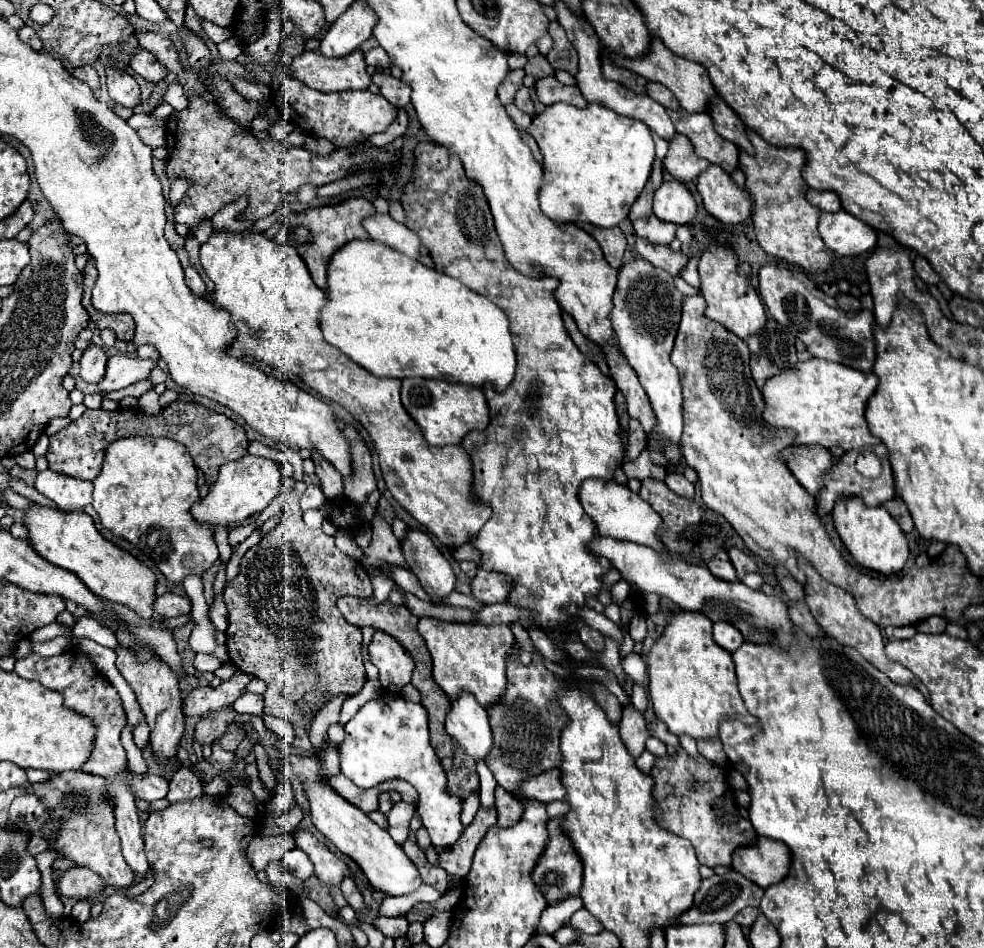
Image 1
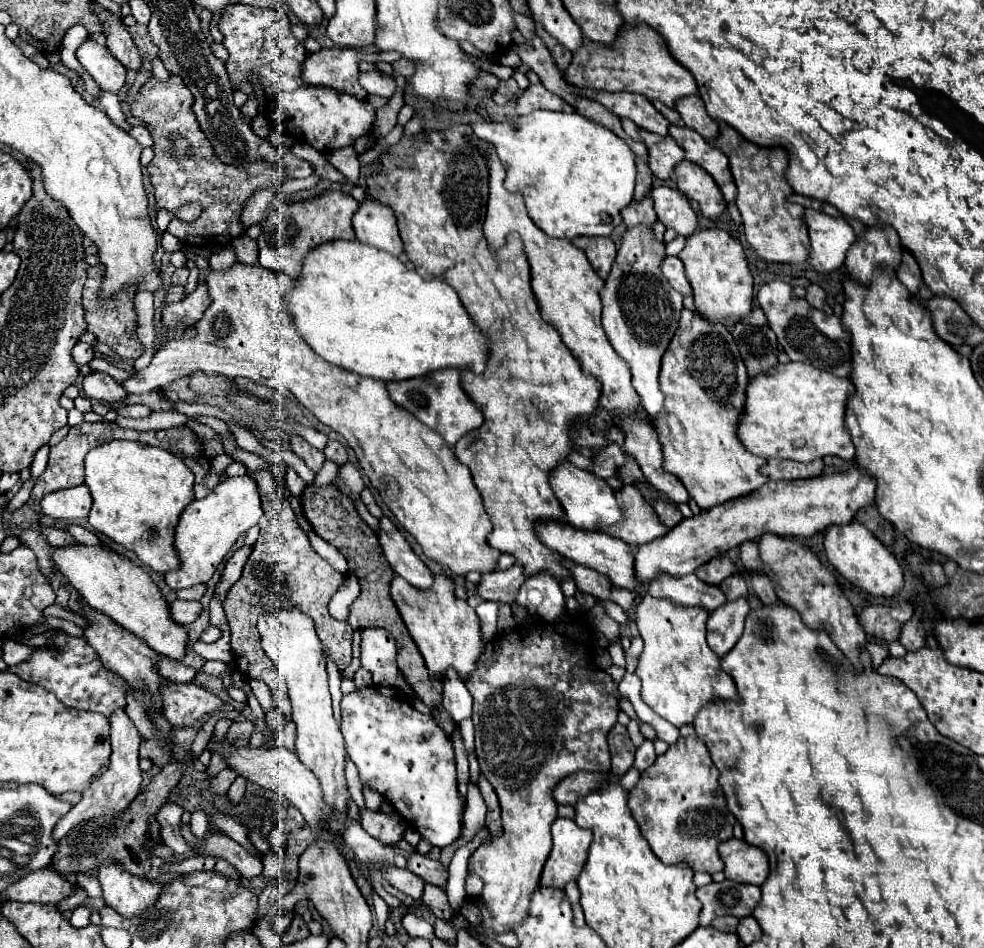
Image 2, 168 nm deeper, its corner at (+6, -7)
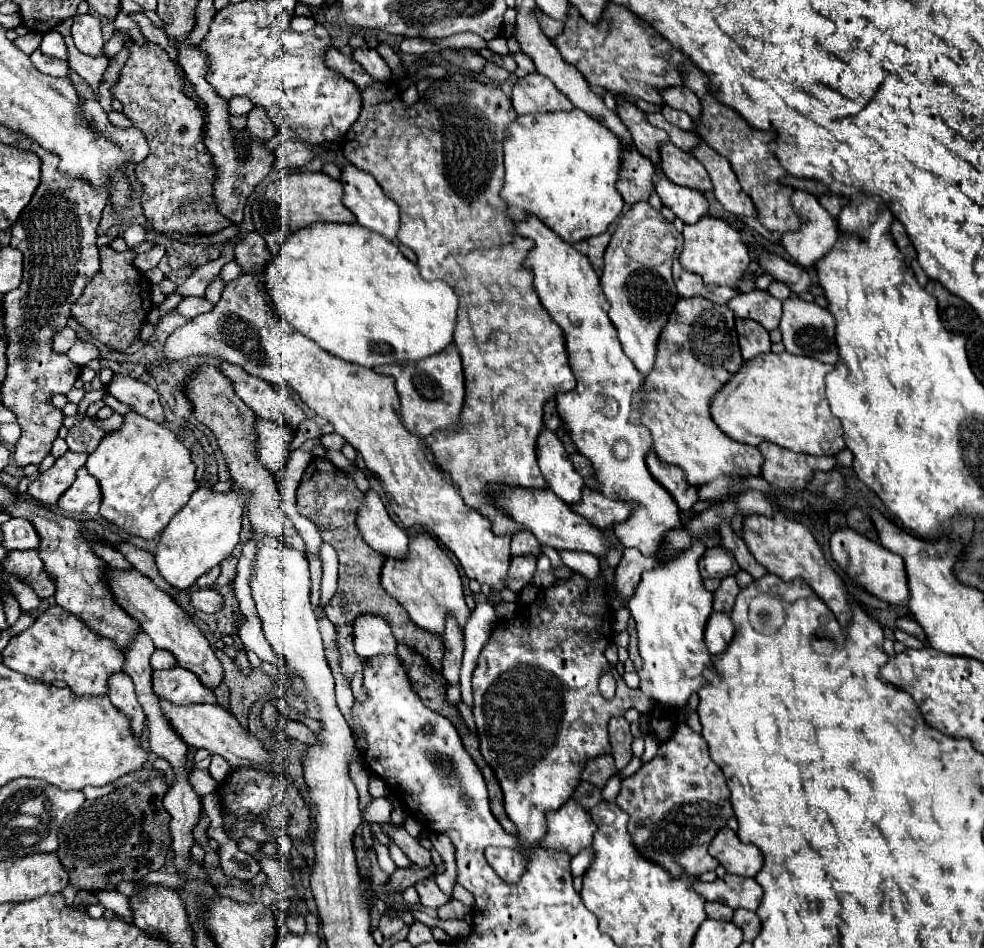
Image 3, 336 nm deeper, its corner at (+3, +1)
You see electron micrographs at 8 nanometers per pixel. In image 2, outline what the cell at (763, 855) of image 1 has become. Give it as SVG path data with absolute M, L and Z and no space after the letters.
M731 838L721 842L719 856L725 864L725 878L733 882L761 886L769 874L767 854L761 848L749 846L743 840Z

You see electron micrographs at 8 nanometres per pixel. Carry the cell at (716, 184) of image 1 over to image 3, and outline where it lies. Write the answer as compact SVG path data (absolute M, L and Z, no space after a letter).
M666 142L660 148L660 156L662 170L672 182L676 182L678 186L698 190L702 194L712 192L712 182L708 178L706 168L692 154L682 152L678 146L672 146L672 142Z

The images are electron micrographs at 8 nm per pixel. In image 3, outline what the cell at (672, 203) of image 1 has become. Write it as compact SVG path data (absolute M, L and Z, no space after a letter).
M668 178L656 182L656 192L662 198L662 204L670 208L684 224L694 224L708 212L708 202L700 192L682 188Z

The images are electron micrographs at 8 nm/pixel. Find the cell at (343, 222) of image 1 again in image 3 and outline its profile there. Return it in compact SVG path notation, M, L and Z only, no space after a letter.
M298 172L270 184L266 192L254 200L252 218L256 232L266 240L272 258L276 258L276 254L280 252L280 244L286 242L286 238L294 234L294 230L298 228L316 222L344 222L344 224L356 222L354 214L342 204L342 196L344 196L342 182L332 180L328 174L322 172L302 172L302 174Z

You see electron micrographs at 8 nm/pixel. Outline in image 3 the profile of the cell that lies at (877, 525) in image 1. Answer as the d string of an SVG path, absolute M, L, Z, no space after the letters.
M842 526L836 528L836 532L830 536L830 552L832 558L836 560L836 564L860 586L864 586L870 594L874 594L876 598L896 606L908 600L908 584L906 584L906 570L904 570L904 562L898 554L886 550L884 546L880 546L878 542L872 542L870 538L858 534L856 530Z

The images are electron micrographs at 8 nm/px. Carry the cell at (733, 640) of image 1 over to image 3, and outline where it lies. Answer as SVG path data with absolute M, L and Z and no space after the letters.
M712 612L710 620L706 624L706 634L704 634L708 650L712 654L724 652L728 648L728 644L732 642L732 638L734 638L734 624L732 624L730 614Z

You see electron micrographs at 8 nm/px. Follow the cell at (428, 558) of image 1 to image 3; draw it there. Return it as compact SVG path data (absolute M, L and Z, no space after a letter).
M374 490L366 492L356 524L368 546L372 546L376 552L394 560L408 556L408 534L388 516L380 496Z

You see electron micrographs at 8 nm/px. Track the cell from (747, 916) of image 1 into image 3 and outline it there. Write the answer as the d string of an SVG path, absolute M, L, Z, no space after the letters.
M706 902L706 914L712 920L732 920L734 910L730 906L720 904L720 902Z

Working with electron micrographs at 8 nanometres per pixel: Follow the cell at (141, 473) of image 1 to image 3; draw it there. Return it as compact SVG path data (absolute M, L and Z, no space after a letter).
M136 412L126 414L118 432L102 438L98 448L88 456L86 470L100 482L102 502L100 516L124 532L156 540L170 520L198 488L188 448L164 426Z

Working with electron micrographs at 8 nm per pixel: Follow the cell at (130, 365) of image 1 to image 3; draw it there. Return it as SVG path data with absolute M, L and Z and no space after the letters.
M240 274L236 280L224 286L220 302L212 308L212 312L200 314L192 320L188 320L184 326L176 328L164 342L164 360L166 362L180 362L192 356L212 358L212 360L224 360L228 364L242 366L248 374L258 376L274 386L290 386L296 390L302 398L302 402L312 408L318 416L328 420L334 426L334 432L346 438L348 444L352 444L364 458L368 470L380 478L384 484L384 494L404 524L404 528L424 526L428 532L436 534L436 538L460 560L464 572L468 578L478 580L480 584L490 584L492 588L504 588L504 578L510 564L510 536L494 536L492 522L484 518L474 508L466 506L460 498L454 484L444 480L442 472L434 462L426 458L426 446L422 438L412 436L410 430L406 430L398 408L400 398L394 388L394 378L374 372L372 368L364 368L358 364L344 362L326 350L322 350L318 344L314 344L310 338L300 334L296 328L288 326L284 318L276 314L276 310L268 302L268 282L260 282L258 274Z

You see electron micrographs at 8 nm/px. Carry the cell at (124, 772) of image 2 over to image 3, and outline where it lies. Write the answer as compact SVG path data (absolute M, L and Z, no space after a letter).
M120 672L120 674L114 674L110 678L110 692L108 692L108 698L112 700L112 704L124 712L130 720L130 728L134 732L134 738L140 740L142 738L142 732L144 732L144 712L142 712L142 706L138 704L136 700L136 694L134 694L134 684L130 680L128 674Z

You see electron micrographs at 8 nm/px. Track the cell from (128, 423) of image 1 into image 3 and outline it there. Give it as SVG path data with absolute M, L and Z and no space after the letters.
M68 450L64 456L60 456L52 468L38 474L36 480L30 484L28 492L32 498L44 504L56 504L56 500L70 488L70 484L76 480L76 470L84 466L88 454L86 452L72 452Z

